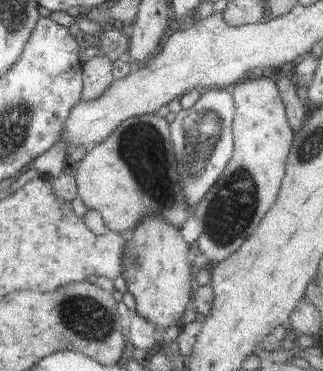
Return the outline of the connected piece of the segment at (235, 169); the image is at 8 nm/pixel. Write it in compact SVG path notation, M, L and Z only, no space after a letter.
M275 76L256 79L246 78L233 86L230 90L235 102L235 115L232 123L234 141L234 154L228 162L226 170L222 172L220 180L210 188L206 196L195 208L195 222L203 228L203 233L198 237L195 251L204 254L208 265L217 264L234 254L245 240L256 234L260 220L276 202L284 172L286 172L286 158L292 146L292 130L289 125L285 106L279 95L275 83Z

